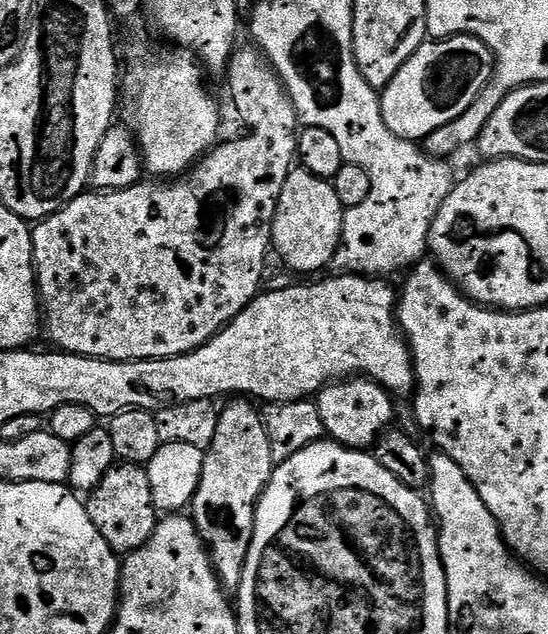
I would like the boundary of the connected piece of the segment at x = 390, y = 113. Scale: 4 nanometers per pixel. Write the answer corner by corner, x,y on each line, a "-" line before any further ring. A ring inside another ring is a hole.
451,36
448,38
438,39
436,42
426,42
421,44
403,66
399,66
399,74
391,78
391,82
386,88
380,89
381,97
381,114
387,130
395,134
401,140
412,140
414,142
424,142
433,135
448,129
448,124
452,120
457,120
473,103
477,100
477,95
488,86
489,80
495,76
495,61
493,51
479,38
474,36
-
457,48
473,48
473,64
465,68
463,84
461,88
453,88
449,93
449,104
437,104
433,96
429,96
429,89
426,83
426,76
429,76
429,68
445,56
445,52
457,52

